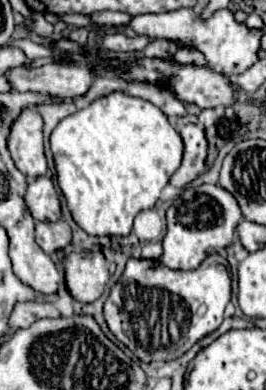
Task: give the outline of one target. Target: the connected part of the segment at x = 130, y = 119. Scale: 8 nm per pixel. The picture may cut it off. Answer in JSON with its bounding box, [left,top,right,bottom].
[50,92,184,236]

